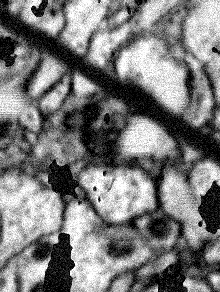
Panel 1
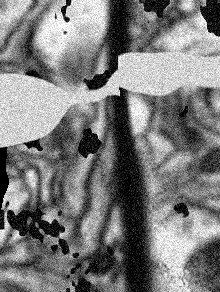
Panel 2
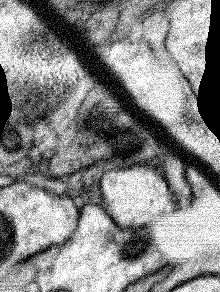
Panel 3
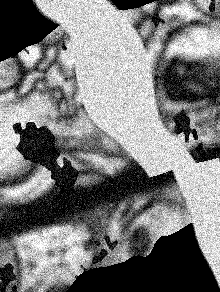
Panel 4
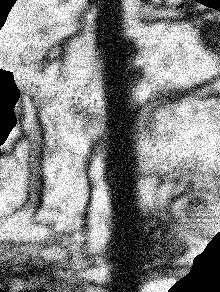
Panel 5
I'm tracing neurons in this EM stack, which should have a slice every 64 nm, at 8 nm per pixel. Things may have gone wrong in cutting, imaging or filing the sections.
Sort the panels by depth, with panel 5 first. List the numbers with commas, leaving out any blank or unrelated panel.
5, 3, 2, 1, 4

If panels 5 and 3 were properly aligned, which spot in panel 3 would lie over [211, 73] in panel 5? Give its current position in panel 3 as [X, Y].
[53, 270]

